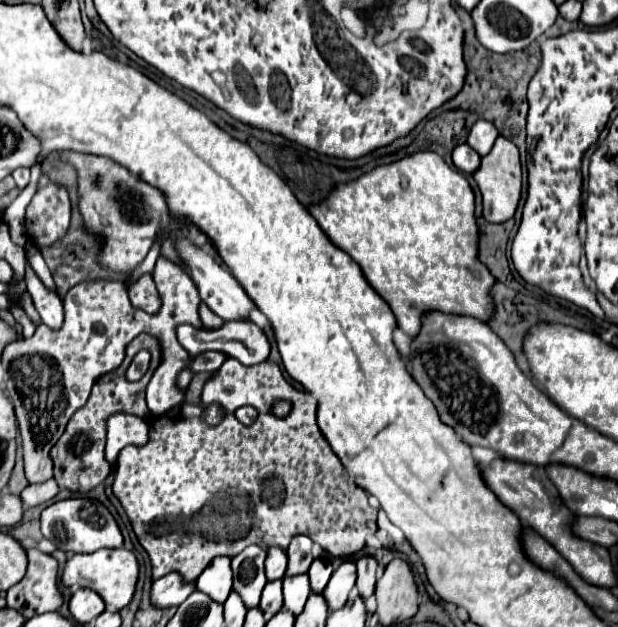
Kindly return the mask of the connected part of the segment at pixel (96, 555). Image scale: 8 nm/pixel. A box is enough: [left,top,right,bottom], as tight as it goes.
[62,548,140,610]

